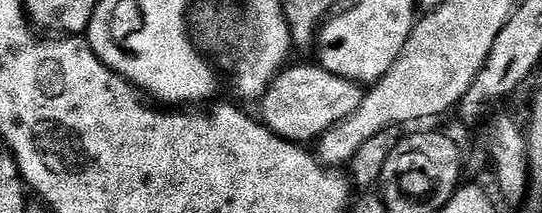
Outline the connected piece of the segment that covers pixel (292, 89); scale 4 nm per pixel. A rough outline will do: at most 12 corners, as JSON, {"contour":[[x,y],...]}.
{"contour":[[291,64],[263,95],[261,121],[311,144],[361,108],[364,87]]}

